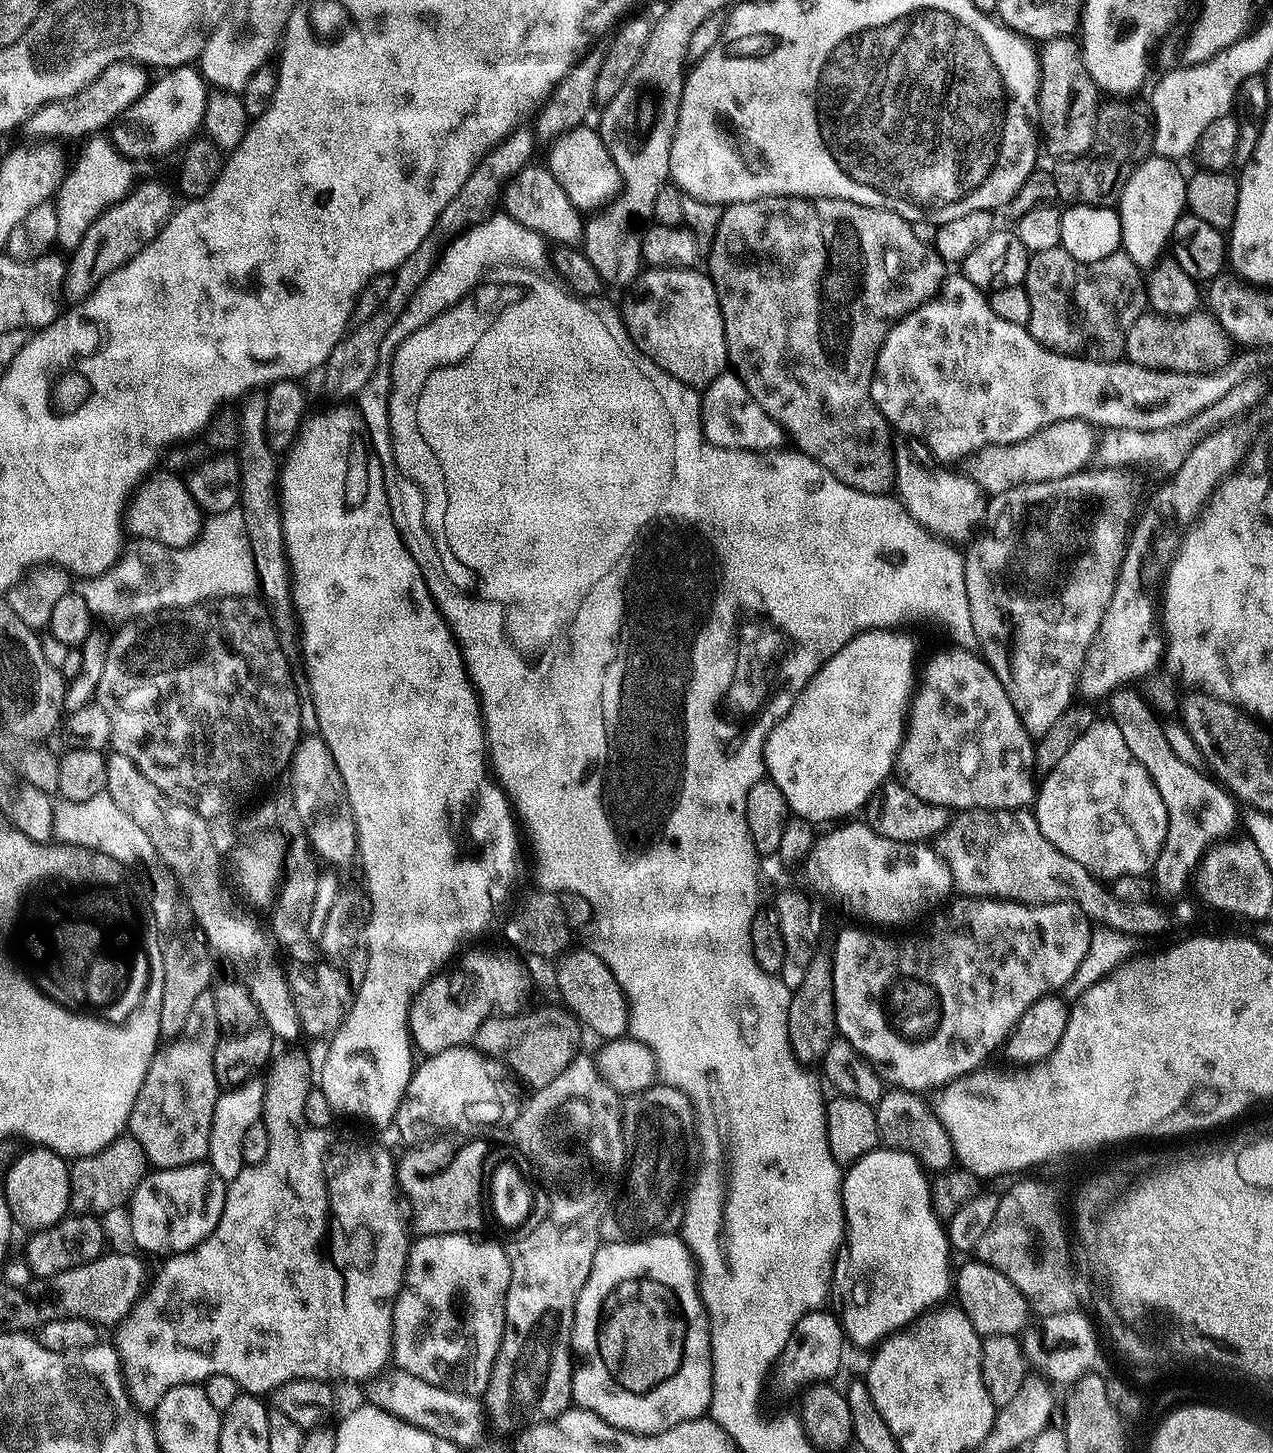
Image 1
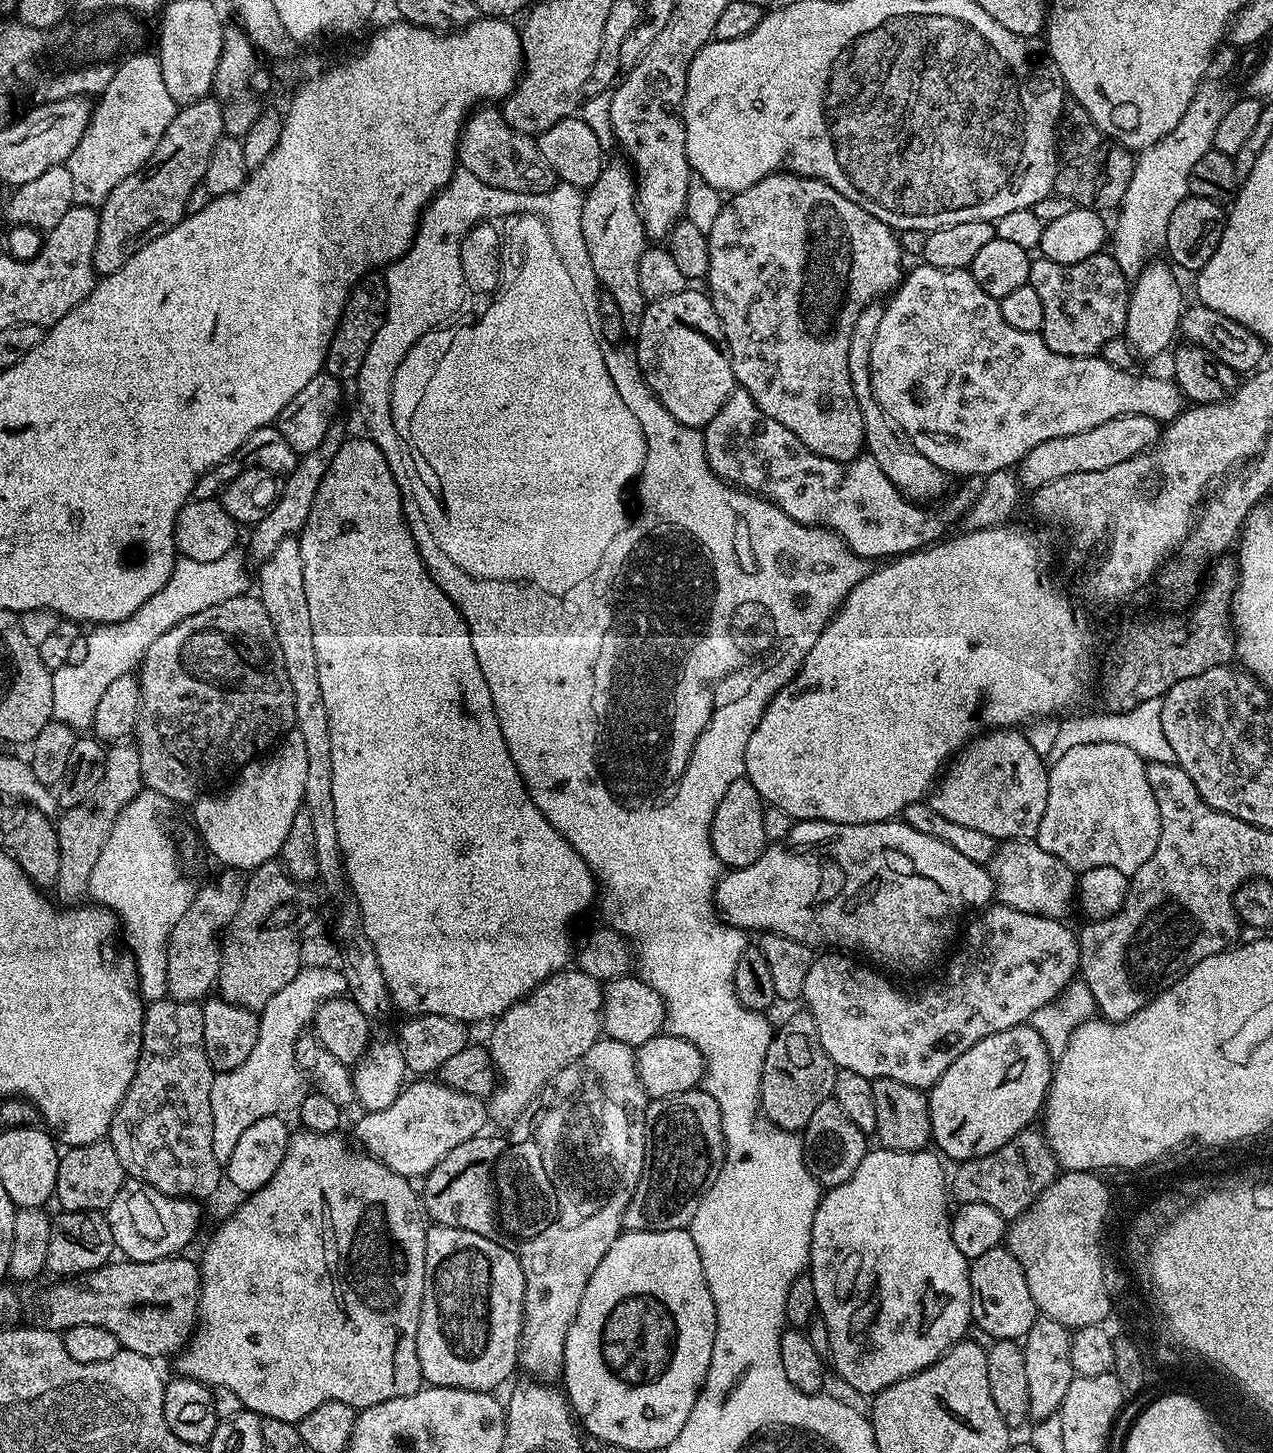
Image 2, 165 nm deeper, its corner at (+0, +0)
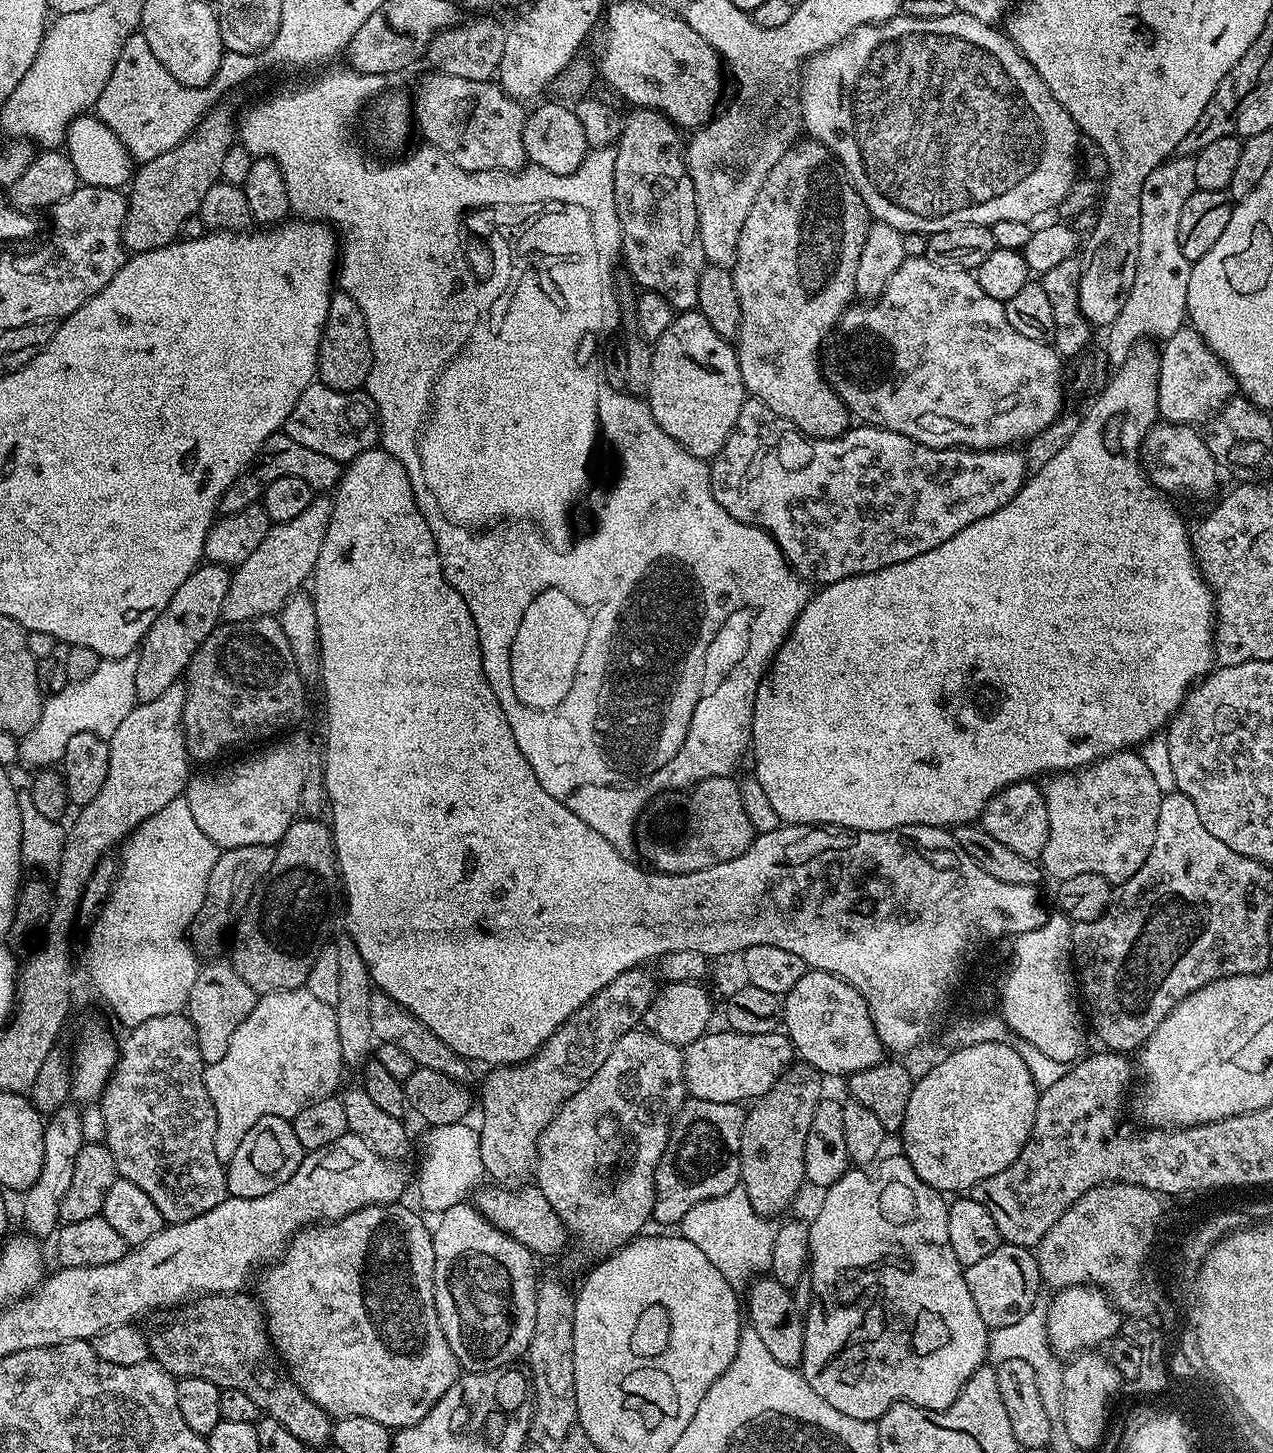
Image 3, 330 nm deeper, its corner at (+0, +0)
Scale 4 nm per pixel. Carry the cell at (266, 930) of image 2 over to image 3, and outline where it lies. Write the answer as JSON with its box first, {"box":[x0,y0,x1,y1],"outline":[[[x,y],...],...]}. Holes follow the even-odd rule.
{"box":[230,818,341,994],"outline":[[[320,818],[293,820],[276,848],[274,866],[270,866],[263,880],[256,885],[250,902],[245,906],[244,913],[240,915],[231,933],[230,962],[238,978],[242,978],[242,982],[246,982],[246,986],[250,986],[258,994],[285,992],[305,987],[310,970],[318,954],[325,947],[324,939],[328,935],[329,937],[333,935],[332,919],[336,916],[336,896],[338,900],[338,889],[341,884],[331,827]]]}

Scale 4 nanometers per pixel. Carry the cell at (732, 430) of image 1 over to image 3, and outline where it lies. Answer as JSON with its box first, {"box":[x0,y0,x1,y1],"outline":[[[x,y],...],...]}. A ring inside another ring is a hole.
{"box":[711,398,1029,586],"outline":[[[748,398],[745,399],[742,410],[738,414],[738,422],[734,422],[734,430],[726,438],[722,450],[717,456],[711,457],[712,493],[718,506],[722,506],[722,510],[726,510],[730,518],[738,518],[738,522],[753,524],[757,530],[763,530],[772,535],[776,545],[784,552],[788,563],[796,569],[796,573],[805,582],[823,586],[851,576],[870,574],[874,570],[882,570],[886,566],[906,562],[910,558],[918,558],[918,554],[926,554],[926,550],[934,550],[934,546],[942,546],[942,542],[950,542],[950,538],[954,538],[958,530],[966,530],[970,522],[978,522],[978,518],[986,518],[994,514],[994,510],[1002,510],[1002,506],[1006,506],[1006,502],[1010,502],[1010,498],[1018,494],[1018,490],[1024,485],[1029,475],[1025,453],[1016,451],[1020,450],[1012,446],[1007,448],[931,448],[906,438],[906,434],[898,434],[894,430],[875,426],[852,426],[836,438],[819,440],[813,436],[805,436],[793,424],[786,422],[786,418],[774,414],[774,410],[770,410],[770,406],[766,406],[761,400]]]}

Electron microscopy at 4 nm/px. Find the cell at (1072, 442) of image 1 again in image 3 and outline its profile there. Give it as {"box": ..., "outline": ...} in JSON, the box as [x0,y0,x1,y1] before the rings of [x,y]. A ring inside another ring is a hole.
{"box":[1140,422,1218,496],"outline":[[[1157,422],[1146,434],[1140,447],[1140,463],[1144,465],[1144,472],[1148,479],[1165,494],[1173,494],[1181,488],[1192,496],[1208,496],[1216,488],[1216,471],[1218,465],[1206,446],[1203,435],[1190,424],[1169,424]]]}

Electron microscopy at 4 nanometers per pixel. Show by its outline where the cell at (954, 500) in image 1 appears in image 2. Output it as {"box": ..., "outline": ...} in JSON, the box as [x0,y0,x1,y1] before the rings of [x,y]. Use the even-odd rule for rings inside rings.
{"box":[848,303,949,502],"outline":[[[883,303],[868,304],[866,310],[862,310],[862,314],[858,314],[858,322],[854,324],[851,334],[848,336],[850,386],[854,386],[854,398],[858,398],[858,410],[862,410],[864,446],[867,455],[872,456],[874,462],[878,462],[878,466],[882,466],[882,474],[886,474],[886,478],[890,478],[890,482],[894,482],[896,489],[903,492],[909,500],[928,502],[924,500],[937,499],[936,501],[939,501],[949,491],[949,477],[941,468],[934,466],[934,462],[930,462],[930,458],[917,452],[911,444],[902,439],[896,425],[882,410],[878,398],[874,398],[874,386],[870,374],[870,350],[874,346],[874,338],[878,335],[878,325],[882,323],[883,313]]]}

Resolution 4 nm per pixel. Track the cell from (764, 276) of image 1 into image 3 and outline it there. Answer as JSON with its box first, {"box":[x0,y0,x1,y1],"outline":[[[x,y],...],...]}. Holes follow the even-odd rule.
{"box":[730,138,870,440],"outline":[[[804,138],[788,148],[786,154],[782,154],[782,158],[778,158],[778,162],[770,170],[770,174],[766,174],[766,182],[762,182],[758,194],[754,194],[754,206],[750,206],[750,214],[746,214],[746,222],[742,222],[742,234],[738,234],[736,259],[730,268],[734,278],[734,286],[738,290],[738,306],[740,307],[740,329],[736,331],[734,347],[745,393],[751,399],[761,400],[763,404],[770,406],[770,410],[774,410],[774,414],[786,418],[786,422],[793,424],[805,436],[813,436],[819,440],[836,438],[848,431],[850,427],[848,407],[843,404],[838,393],[832,389],[832,385],[824,376],[822,349],[834,329],[839,325],[840,315],[850,307],[856,296],[858,258],[862,258],[862,242],[866,242],[870,223],[868,208],[856,193],[853,184],[851,182],[840,184],[843,176],[844,168],[840,165],[839,160],[833,156],[832,151],[826,145],[820,144],[817,140]]]}

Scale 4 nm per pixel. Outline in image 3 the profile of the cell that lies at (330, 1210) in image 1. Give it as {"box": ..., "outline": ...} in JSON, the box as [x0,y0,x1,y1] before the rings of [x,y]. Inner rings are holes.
{"box":[255,1202,462,1430],"outline":[[[400,1202],[368,1204],[362,1210],[344,1216],[341,1220],[321,1222],[303,1228],[288,1241],[284,1255],[263,1273],[265,1276],[261,1278],[260,1285],[256,1288],[257,1293],[255,1292],[260,1307],[264,1309],[264,1319],[268,1325],[268,1336],[272,1340],[272,1345],[276,1347],[280,1359],[292,1373],[293,1382],[304,1391],[306,1398],[310,1398],[310,1402],[317,1404],[323,1412],[327,1412],[333,1418],[371,1418],[374,1422],[382,1422],[382,1426],[390,1430],[409,1428],[422,1422],[422,1418],[430,1414],[438,1398],[442,1398],[442,1394],[446,1394],[446,1390],[450,1390],[450,1386],[454,1386],[454,1382],[462,1375],[458,1358],[454,1358],[454,1350],[450,1350],[450,1342],[446,1342],[446,1334],[442,1334],[442,1322],[438,1320],[438,1310],[434,1302],[432,1233],[429,1225],[424,1225],[424,1216],[419,1211],[411,1212],[402,1205]]]}

